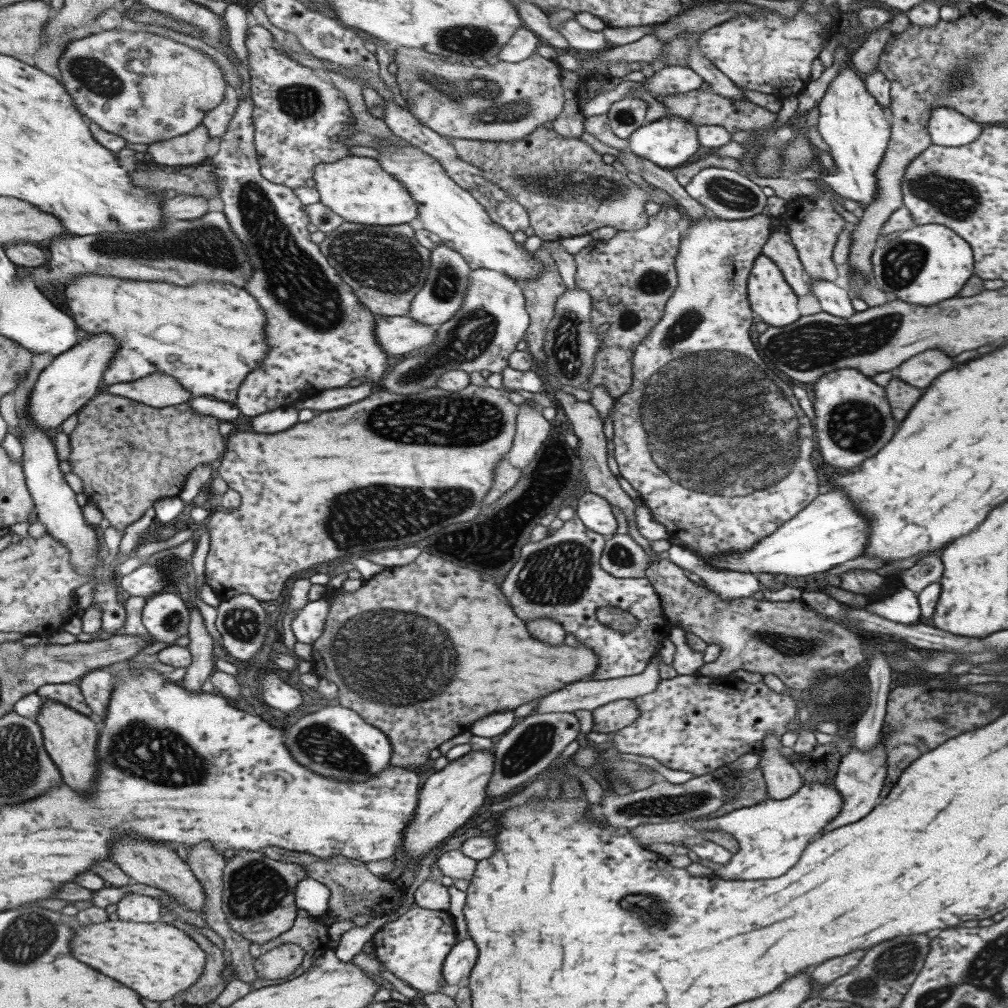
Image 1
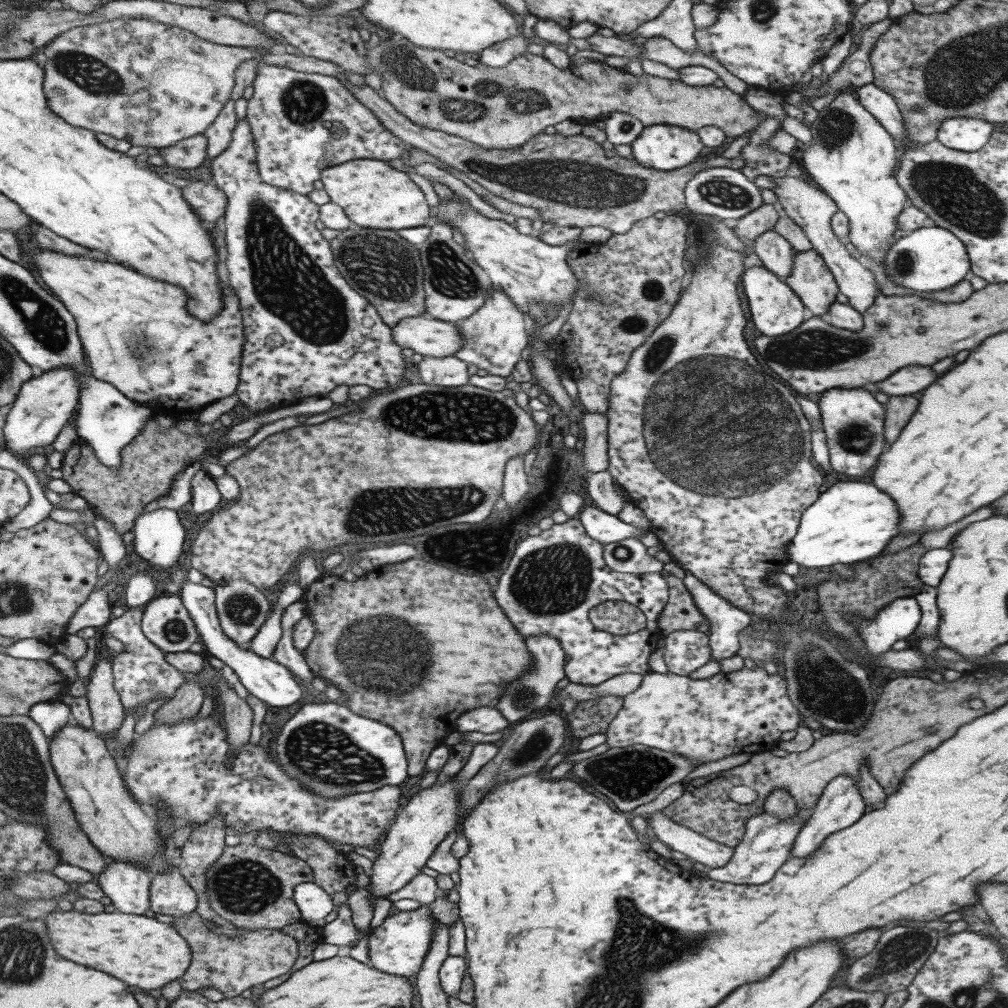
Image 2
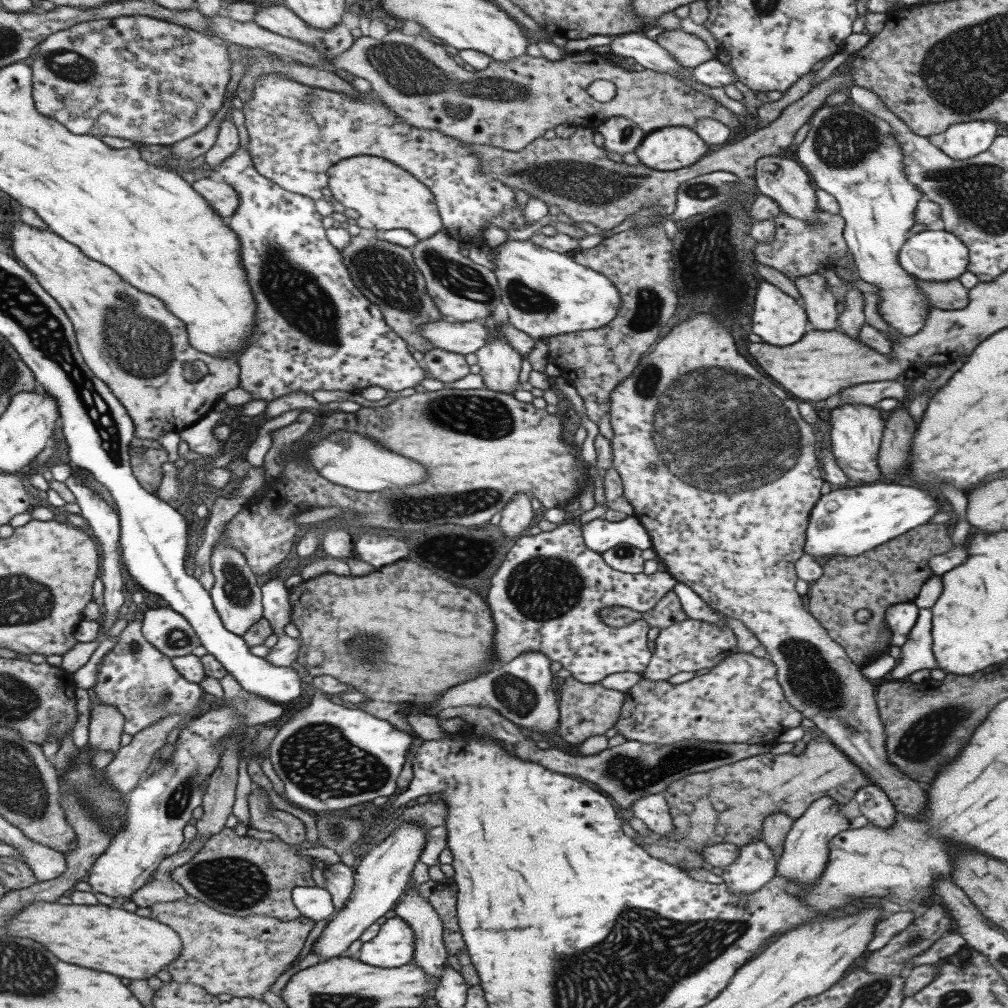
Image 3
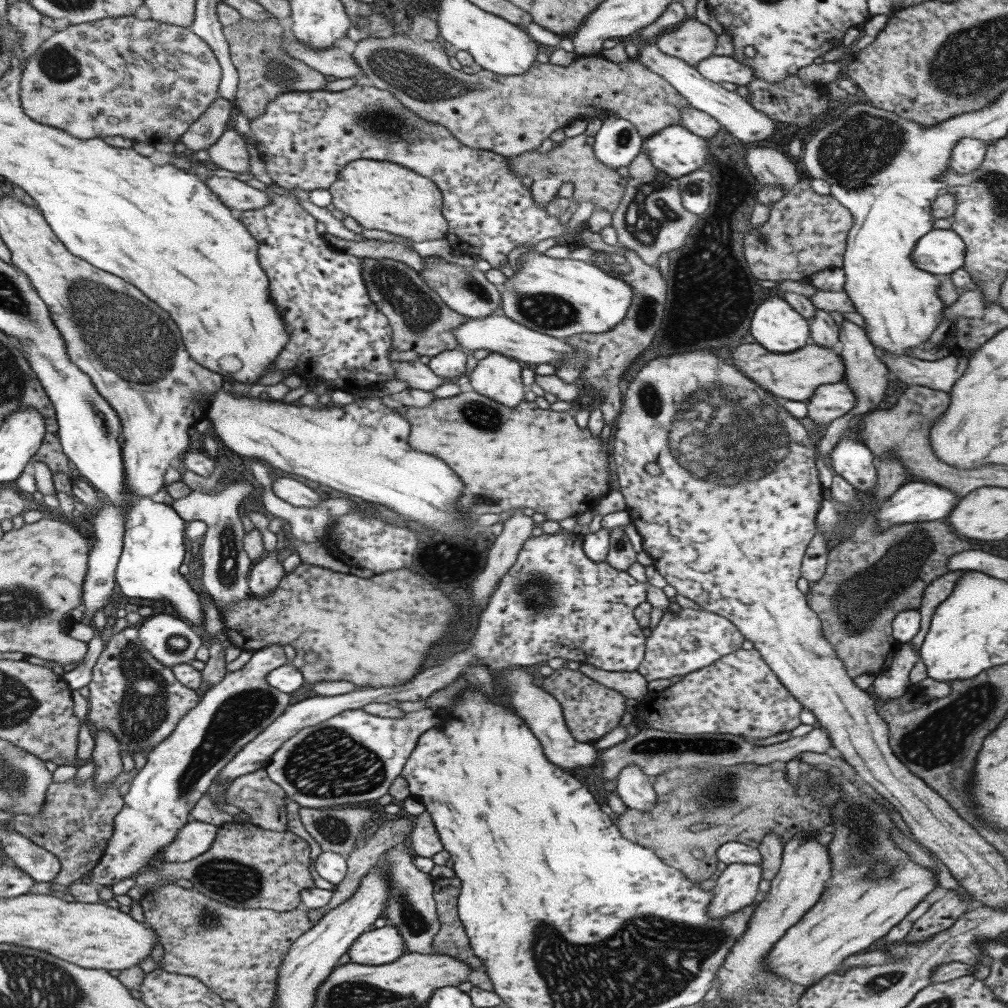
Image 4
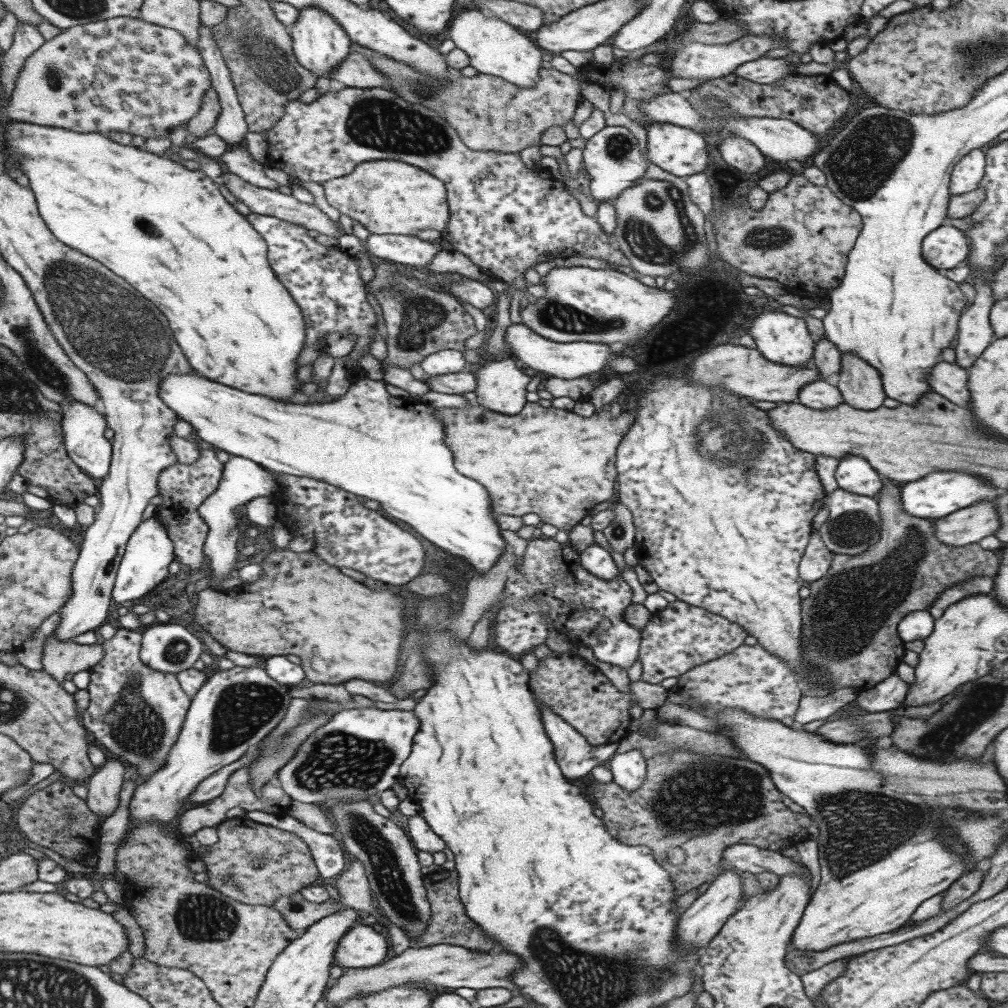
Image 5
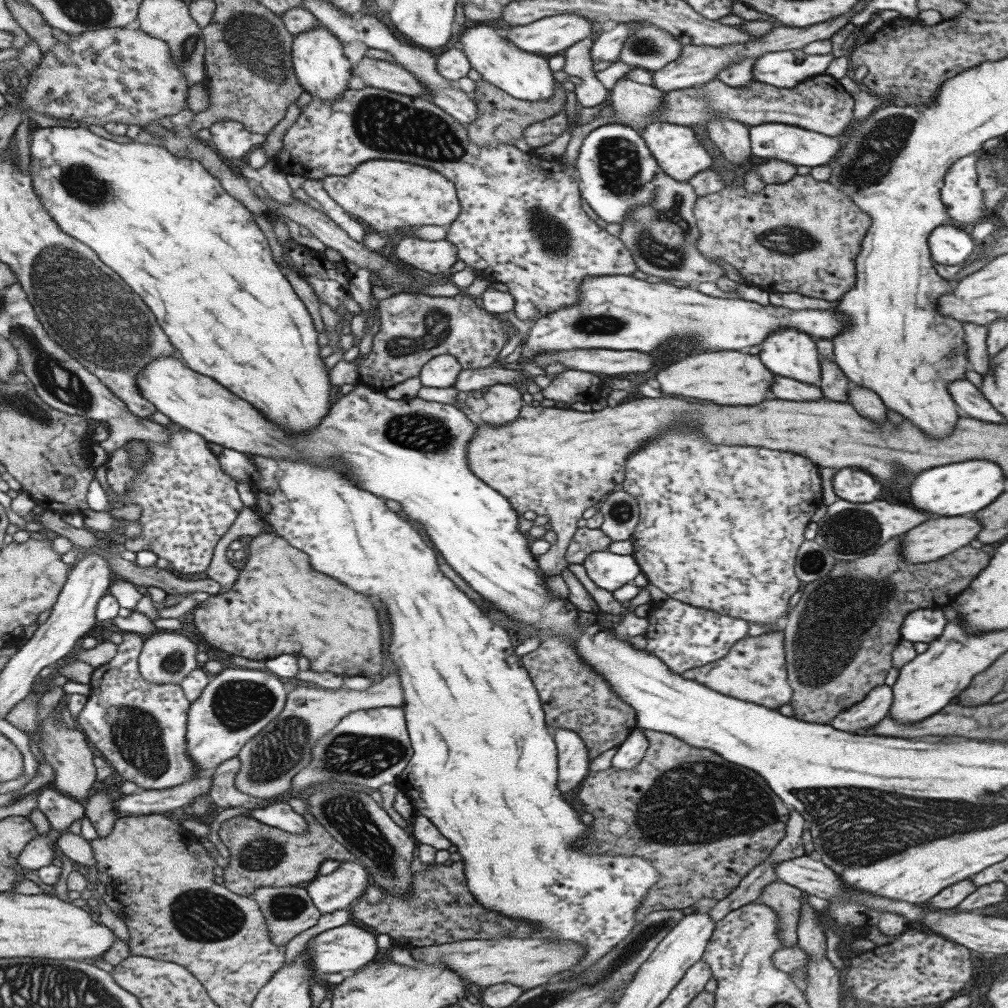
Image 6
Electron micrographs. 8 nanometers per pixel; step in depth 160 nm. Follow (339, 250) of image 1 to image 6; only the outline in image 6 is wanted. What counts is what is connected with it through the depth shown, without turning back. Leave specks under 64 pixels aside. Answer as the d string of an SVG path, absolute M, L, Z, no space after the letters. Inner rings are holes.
M464 292L457 293L451 297L432 297L429 295L423 295L421 293L396 293L394 295L389 295L387 298L384 298L380 302L378 302L377 306L378 316L379 316L379 331L372 338L372 347L371 351L367 354L364 359L359 358L359 355L353 363L357 362L358 366L358 375L359 375L359 383L363 383L372 387L375 387L377 390L385 392L390 386L397 384L398 382L403 382L403 380L407 378L413 378L413 376L418 376L420 368L434 356L440 354L448 354L454 356L457 359L457 362L461 365L462 369L480 369L495 365L495 360L503 345L507 342L507 335L505 331L503 331L503 327L501 325L501 321L507 321L506 325L511 325L508 320L506 320L505 316L496 316L495 314L487 313L484 308L478 308L475 306L475 302L472 296L467 295Z

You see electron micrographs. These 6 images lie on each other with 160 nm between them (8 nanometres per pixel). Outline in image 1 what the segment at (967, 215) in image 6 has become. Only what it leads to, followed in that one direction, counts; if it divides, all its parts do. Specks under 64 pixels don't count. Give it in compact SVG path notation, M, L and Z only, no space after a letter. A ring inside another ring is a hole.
M938 106L929 111L926 127L931 146L963 146L979 136L983 123L973 122L951 107Z

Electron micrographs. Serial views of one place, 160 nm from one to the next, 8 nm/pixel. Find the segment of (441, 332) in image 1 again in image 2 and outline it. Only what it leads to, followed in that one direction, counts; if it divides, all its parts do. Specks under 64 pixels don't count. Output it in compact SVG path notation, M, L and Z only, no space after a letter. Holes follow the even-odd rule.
M494 285L484 301L481 308L475 310L469 318L455 322L462 345L452 355L467 365L473 364L486 370L488 374L504 377L521 361L521 350L527 346L525 318L499 286Z

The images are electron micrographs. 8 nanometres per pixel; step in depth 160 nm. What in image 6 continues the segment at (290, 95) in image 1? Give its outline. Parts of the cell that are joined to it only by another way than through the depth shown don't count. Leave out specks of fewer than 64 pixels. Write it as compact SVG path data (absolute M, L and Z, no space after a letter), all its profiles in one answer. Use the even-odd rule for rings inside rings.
M379 88L347 89L330 103L312 99L300 110L297 119L284 130L281 148L273 158L279 171L321 180L326 176L347 176L366 160L387 159L419 164L439 172L453 184L461 207L459 216L446 228L446 240L457 249L456 257L464 266L510 287L518 322L527 319L533 322L578 302L577 289L583 277L629 276L637 270L623 243L589 220L581 209L578 180L573 176L576 171L566 163L563 154L547 162L513 145L477 146L468 140L462 124L430 101Z

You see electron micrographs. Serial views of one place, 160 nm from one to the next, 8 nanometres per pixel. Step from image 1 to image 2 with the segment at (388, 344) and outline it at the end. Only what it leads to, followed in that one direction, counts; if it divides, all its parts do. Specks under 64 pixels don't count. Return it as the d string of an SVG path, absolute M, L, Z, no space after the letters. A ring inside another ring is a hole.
M427 316L403 318L391 329L392 341L421 356L451 356L462 345L456 325Z

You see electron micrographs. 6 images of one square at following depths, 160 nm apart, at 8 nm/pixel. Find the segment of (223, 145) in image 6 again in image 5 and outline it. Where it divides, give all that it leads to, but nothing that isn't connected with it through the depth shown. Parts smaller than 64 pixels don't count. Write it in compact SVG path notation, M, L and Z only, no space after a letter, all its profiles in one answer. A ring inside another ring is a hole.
M204 24L198 26L196 48L201 55L205 68L209 71L211 87L216 92L220 104L220 111L217 115L216 123L213 125L212 133L217 134L227 145L244 145L244 134L248 131L246 122L244 121L244 112L240 107L236 90L231 82L231 77L229 76L230 70L223 60L215 39L212 39L210 27Z

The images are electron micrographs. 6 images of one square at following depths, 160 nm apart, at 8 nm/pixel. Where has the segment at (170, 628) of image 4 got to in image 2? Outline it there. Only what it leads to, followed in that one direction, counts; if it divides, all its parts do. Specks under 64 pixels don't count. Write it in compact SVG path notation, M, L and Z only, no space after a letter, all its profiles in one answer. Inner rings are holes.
M177 594L156 597L146 603L141 629L147 640L164 654L187 652L198 640L194 622Z

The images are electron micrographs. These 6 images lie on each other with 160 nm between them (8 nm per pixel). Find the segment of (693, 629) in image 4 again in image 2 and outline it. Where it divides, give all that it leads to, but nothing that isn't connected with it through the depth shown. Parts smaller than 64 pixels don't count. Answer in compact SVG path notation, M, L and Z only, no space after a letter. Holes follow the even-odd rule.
M676 630L663 636L663 664L667 672L688 676L691 672L705 669L711 658L708 635L698 630Z

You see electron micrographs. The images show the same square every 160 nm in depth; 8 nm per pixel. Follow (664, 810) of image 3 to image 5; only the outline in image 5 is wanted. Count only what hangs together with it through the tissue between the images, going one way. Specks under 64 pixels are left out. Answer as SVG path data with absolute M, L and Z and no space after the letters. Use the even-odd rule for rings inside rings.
M637 749L613 754L609 766L612 782L625 791L637 791L645 780L646 759Z

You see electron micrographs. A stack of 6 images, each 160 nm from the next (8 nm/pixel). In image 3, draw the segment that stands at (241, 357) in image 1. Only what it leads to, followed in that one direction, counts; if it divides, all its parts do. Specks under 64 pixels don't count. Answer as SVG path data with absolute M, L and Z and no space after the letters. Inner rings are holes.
M23 222L15 223L9 229L9 240L15 258L38 278L74 322L80 350L87 366L90 366L99 380L107 383L126 408L135 422L136 435L139 438L158 440L163 432L180 433L211 411L227 390L237 388L239 369L235 355L232 358L218 359L195 350L188 343L183 322L167 312L161 300L131 286L111 270L110 266L83 254L79 246L50 229L41 231Z

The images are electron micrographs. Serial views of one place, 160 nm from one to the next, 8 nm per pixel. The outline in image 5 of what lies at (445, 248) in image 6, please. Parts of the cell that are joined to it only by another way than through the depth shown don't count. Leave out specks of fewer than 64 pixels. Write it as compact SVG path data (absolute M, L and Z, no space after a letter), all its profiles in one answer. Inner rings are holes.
M344 234L338 238L337 246L347 254L366 252L367 255L373 255L380 260L408 264L415 268L426 265L433 256L442 251L433 244L421 241L413 235L395 234L369 234L366 243Z

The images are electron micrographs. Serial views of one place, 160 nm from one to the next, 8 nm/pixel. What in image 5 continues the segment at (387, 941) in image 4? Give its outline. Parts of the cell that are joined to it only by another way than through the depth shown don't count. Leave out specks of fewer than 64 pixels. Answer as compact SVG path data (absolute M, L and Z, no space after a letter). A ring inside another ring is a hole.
M356 923L339 939L334 952L334 964L342 969L362 969L378 965L387 954L387 942L380 932L368 925Z

